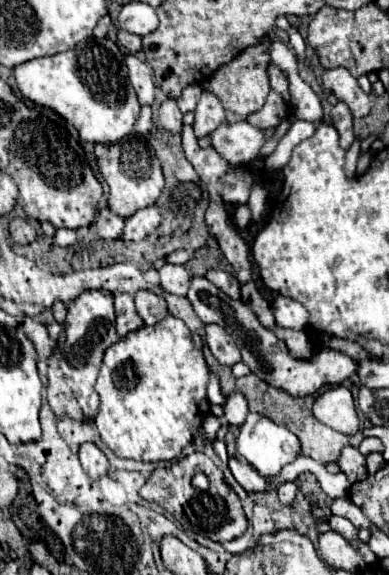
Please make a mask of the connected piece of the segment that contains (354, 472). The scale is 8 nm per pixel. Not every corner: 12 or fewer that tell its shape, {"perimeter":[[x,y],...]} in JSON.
{"perimeter":[[345,447],[337,463],[349,483],[369,475],[359,449]]}

